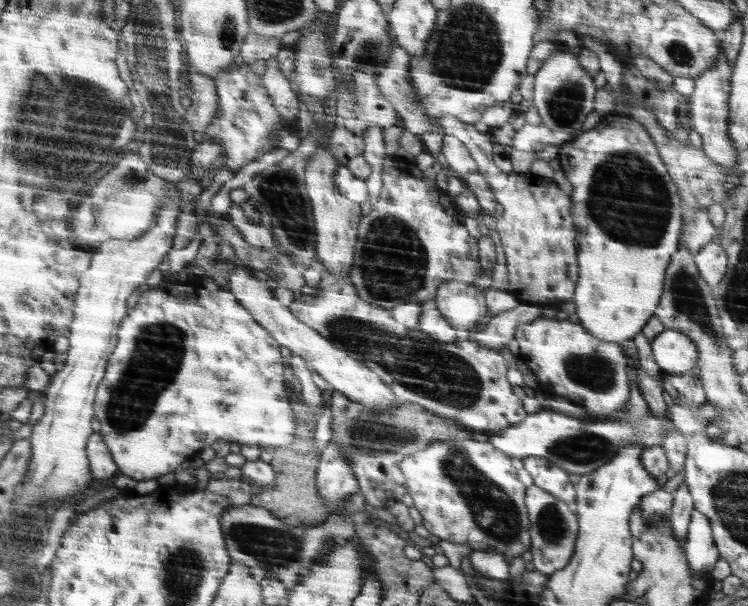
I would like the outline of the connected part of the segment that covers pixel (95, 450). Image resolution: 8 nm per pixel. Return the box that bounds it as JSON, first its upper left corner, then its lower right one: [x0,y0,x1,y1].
[89,433,121,480]

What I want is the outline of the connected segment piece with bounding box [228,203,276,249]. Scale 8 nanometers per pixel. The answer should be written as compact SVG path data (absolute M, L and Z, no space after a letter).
M233 203L228 212L234 226L241 232L242 238L252 246L267 249L276 246L274 232L266 227L257 225L248 220L240 205Z

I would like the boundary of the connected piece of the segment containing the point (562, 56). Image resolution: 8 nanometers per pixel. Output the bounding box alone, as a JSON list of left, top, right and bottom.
[534,46,594,134]

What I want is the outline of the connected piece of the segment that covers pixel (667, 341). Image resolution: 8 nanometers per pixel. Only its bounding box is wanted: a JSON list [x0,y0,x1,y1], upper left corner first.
[651,329,700,374]

